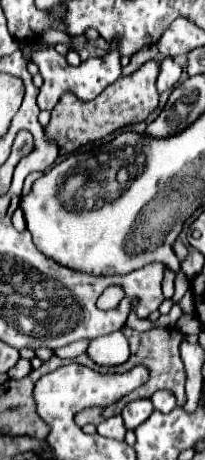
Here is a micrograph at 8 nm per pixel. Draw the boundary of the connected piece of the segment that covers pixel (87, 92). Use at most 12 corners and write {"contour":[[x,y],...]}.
{"contour":[[116,43],[110,53],[68,65],[54,47],[38,47],[30,59],[44,85],[40,109],[54,109],[64,91],[96,99],[120,77]]}

